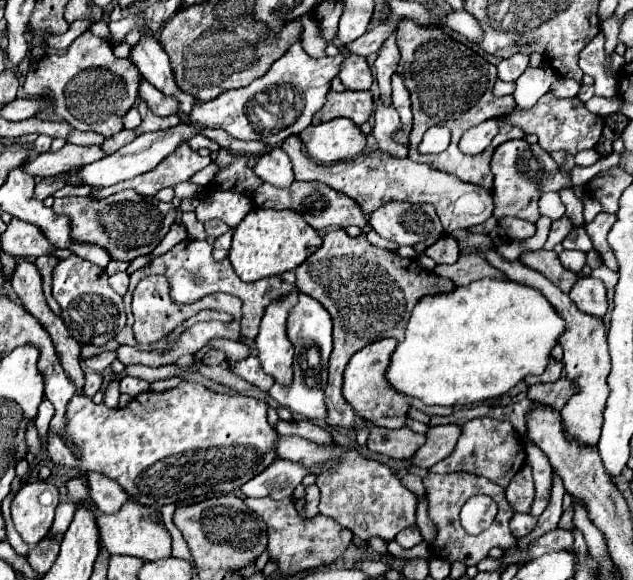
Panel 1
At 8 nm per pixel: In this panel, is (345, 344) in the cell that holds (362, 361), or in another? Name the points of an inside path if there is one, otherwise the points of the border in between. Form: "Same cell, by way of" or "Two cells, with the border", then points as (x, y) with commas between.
Two cells, with the border (356, 415), (353, 406), (343, 396), (343, 376), (349, 360), (359, 350), (365, 349), (365, 346), (370, 346), (379, 340), (394, 338), (398, 343)

